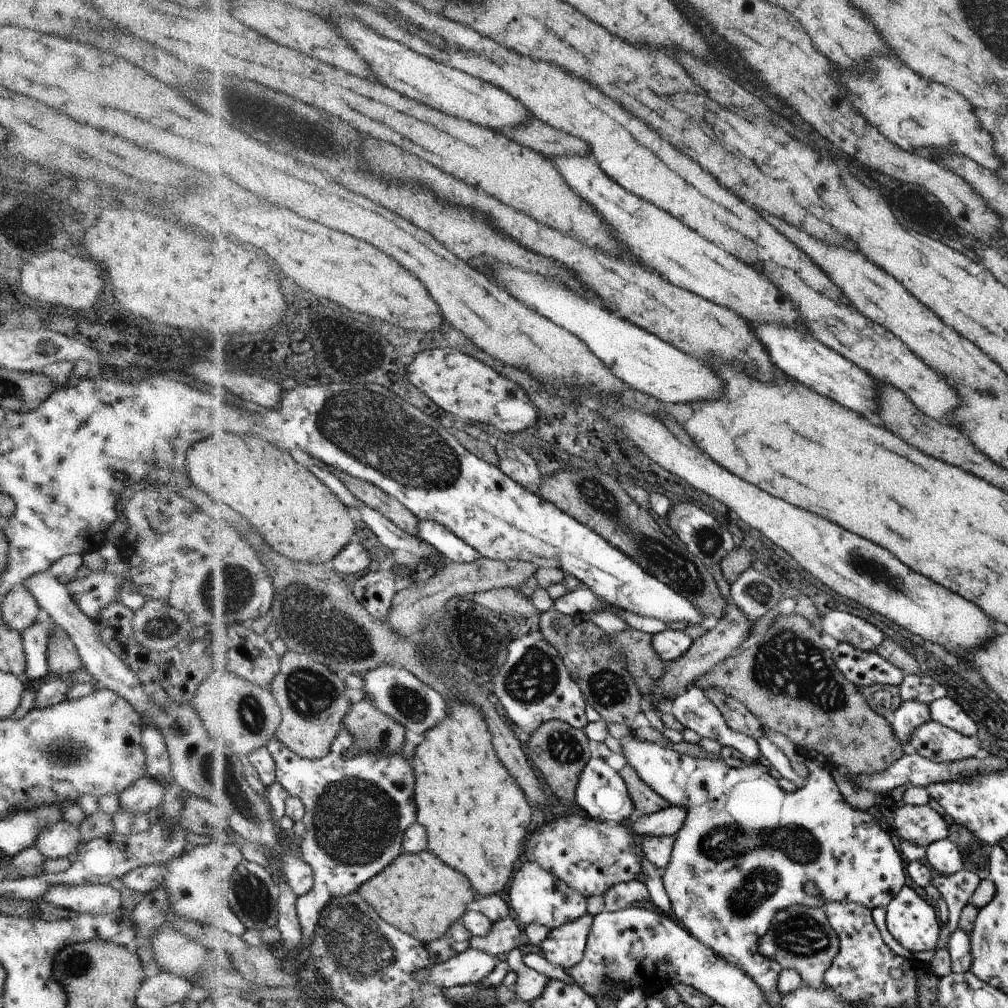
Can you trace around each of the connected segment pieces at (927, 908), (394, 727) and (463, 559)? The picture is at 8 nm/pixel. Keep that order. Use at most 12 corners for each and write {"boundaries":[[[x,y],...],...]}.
{"boundaries":[[[912,886],[884,909],[906,950],[935,950],[942,926]],[[367,694],[345,718],[352,754],[388,760],[403,752],[406,726]],[[422,520],[420,536],[446,556],[448,564],[480,557],[454,531]]]}

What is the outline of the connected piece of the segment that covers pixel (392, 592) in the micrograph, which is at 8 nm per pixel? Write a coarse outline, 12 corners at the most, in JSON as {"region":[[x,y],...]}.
{"region":[[370,571],[352,587],[380,620],[398,609],[394,571]]}

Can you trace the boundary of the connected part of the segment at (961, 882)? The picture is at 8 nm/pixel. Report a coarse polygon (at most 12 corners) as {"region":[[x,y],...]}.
{"region":[[966,869],[936,875],[931,885],[948,905],[946,928],[958,929],[962,908],[981,878]]}

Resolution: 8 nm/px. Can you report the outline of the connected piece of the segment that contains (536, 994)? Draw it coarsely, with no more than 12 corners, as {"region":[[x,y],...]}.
{"region":[[519,947],[504,956],[517,975],[514,994],[529,1002],[540,998],[548,977],[524,964]]}

